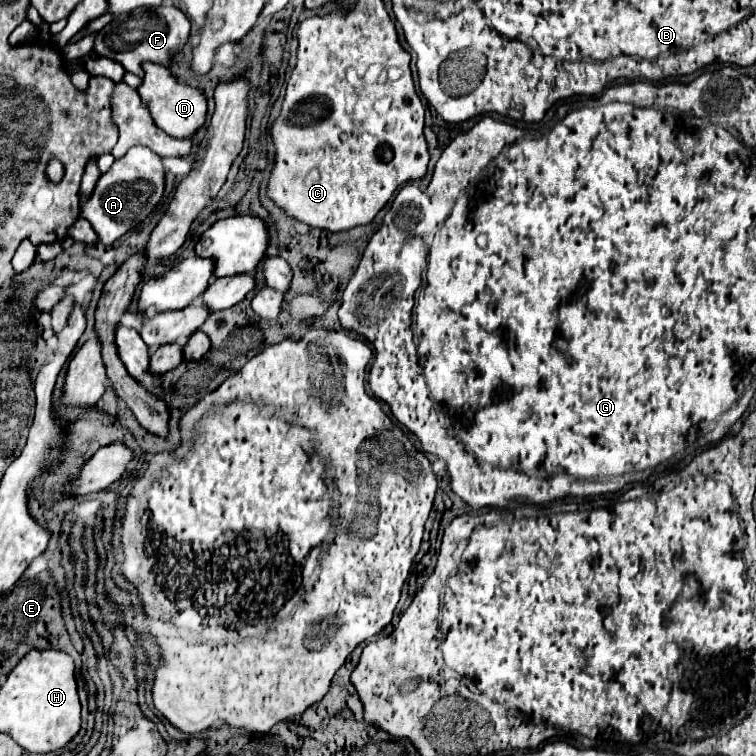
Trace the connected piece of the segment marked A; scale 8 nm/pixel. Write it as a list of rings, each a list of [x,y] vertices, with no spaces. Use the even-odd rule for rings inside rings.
[[[133,146],[125,156],[113,162],[109,172],[101,174],[93,196],[83,204],[81,216],[87,218],[103,244],[113,244],[131,228],[139,226],[163,200],[165,168],[163,158],[145,146]]]

